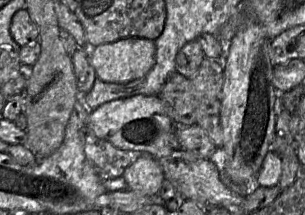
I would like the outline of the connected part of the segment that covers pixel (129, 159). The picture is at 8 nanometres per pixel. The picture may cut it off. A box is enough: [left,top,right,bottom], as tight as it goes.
[84,127,143,180]

